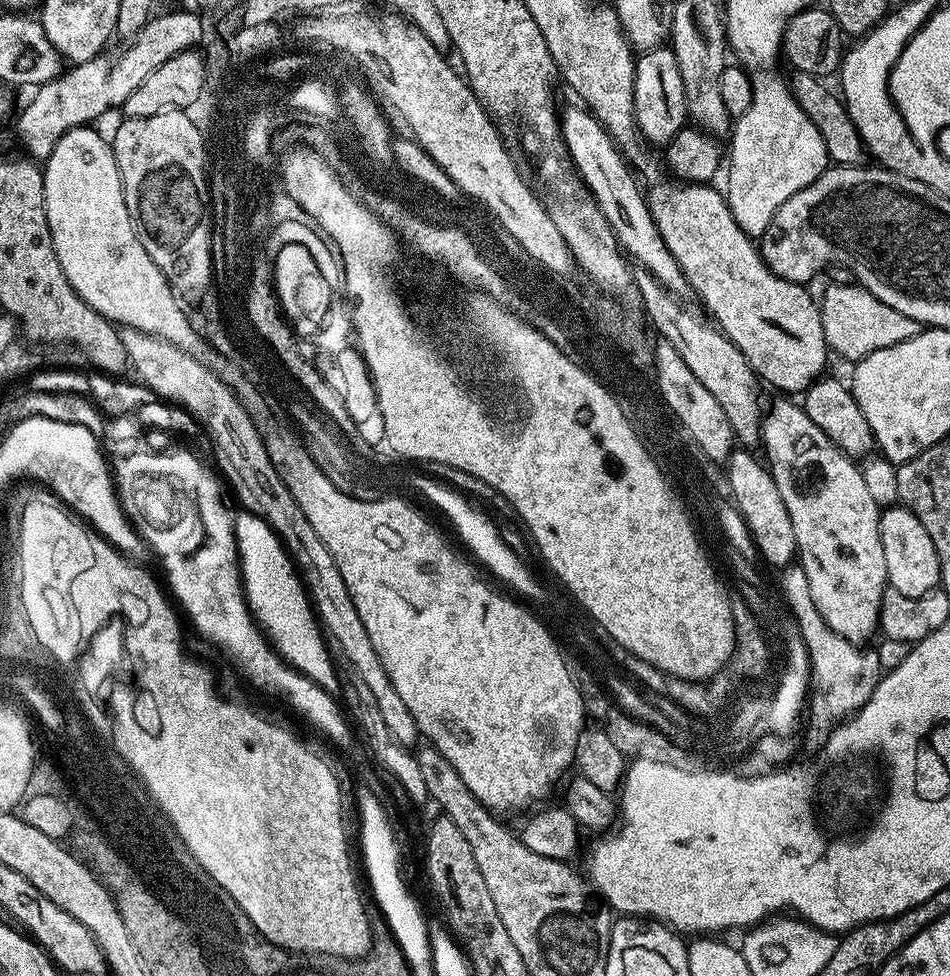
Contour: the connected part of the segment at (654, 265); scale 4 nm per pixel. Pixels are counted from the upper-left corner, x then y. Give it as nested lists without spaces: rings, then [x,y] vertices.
[[[583,106],[568,108],[565,112],[563,109],[559,113],[558,123],[565,150],[572,160],[575,173],[590,193],[591,199],[595,200],[600,213],[605,216],[619,247],[632,260],[636,259],[640,263],[639,267],[651,274],[663,288],[669,288],[677,294],[687,293],[688,280],[682,274],[676,259],[670,254],[670,250],[666,250],[662,234],[658,234],[658,226],[648,209],[645,189],[616,141],[612,139],[612,135]]]

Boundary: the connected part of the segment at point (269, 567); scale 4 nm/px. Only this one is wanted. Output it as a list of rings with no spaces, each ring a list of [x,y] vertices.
[[[247,510],[239,511],[238,514],[236,520],[233,519],[232,531],[238,549],[244,598],[248,601],[248,609],[256,617],[257,624],[260,625],[271,646],[293,668],[297,668],[302,675],[310,677],[319,688],[329,694],[339,693],[342,680],[336,677],[336,668],[332,665],[331,654],[328,653],[329,645],[322,635],[321,625],[314,615],[306,589],[295,571],[295,565],[287,549],[264,520]]]

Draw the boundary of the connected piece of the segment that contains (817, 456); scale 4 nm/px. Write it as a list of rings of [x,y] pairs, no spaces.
[[[776,398],[772,409],[767,409],[762,420],[762,444],[768,447],[766,467],[772,473],[786,502],[786,514],[794,522],[794,538],[798,553],[798,566],[806,574],[810,586],[810,598],[822,614],[822,618],[842,638],[853,642],[868,642],[872,631],[877,631],[880,622],[880,607],[884,589],[889,587],[886,574],[886,554],[882,554],[880,537],[881,505],[870,498],[866,491],[863,471],[857,461],[830,442],[814,422],[804,413],[803,407],[792,398]]]

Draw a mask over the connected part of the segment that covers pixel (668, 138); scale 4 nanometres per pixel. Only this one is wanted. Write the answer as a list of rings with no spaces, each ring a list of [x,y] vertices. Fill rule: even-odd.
[[[671,47],[649,48],[636,56],[634,118],[637,133],[660,146],[667,146],[686,127],[686,89],[682,86],[682,73],[678,71],[678,58],[674,58]]]

